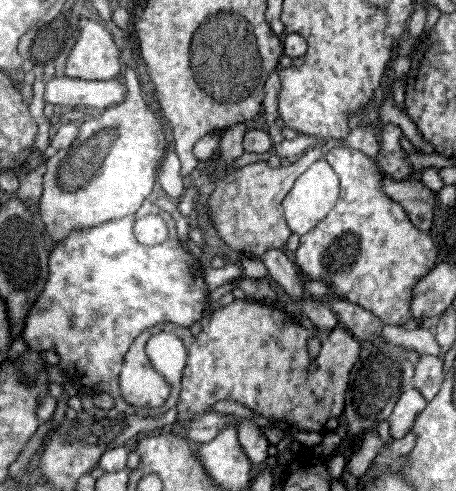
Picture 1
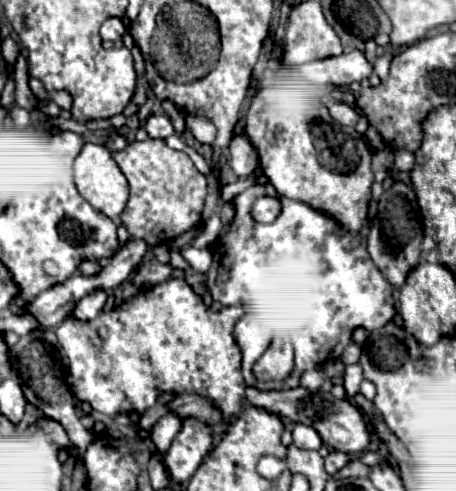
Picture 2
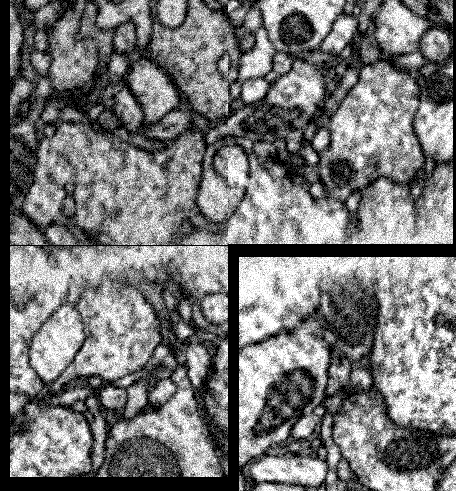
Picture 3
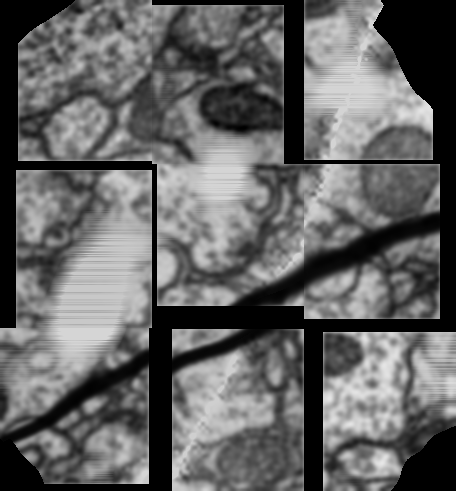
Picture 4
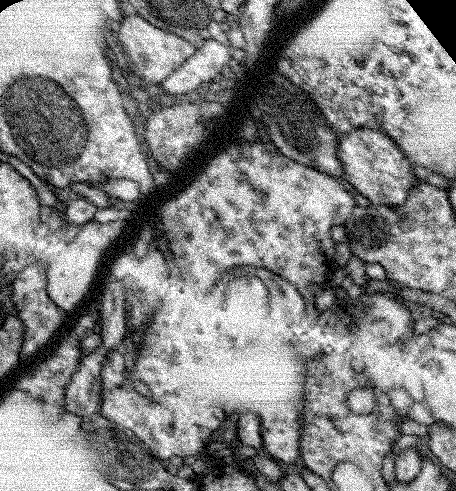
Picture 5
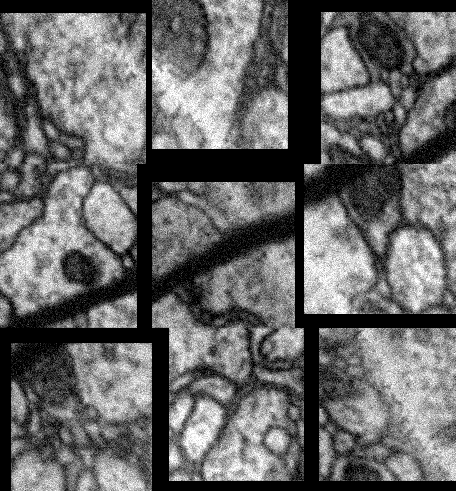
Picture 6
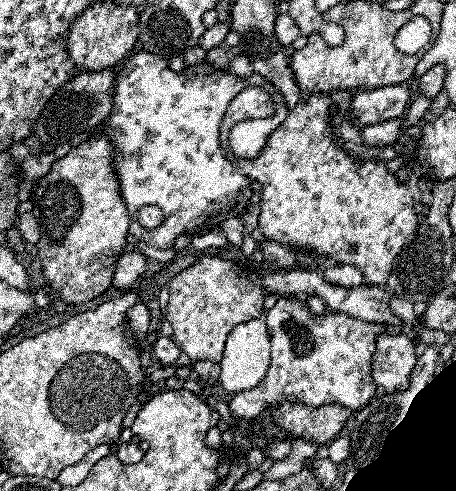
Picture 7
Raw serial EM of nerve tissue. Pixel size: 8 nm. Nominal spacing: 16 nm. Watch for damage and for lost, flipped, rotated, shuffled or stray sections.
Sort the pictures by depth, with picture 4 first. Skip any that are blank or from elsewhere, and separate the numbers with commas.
4, 1, 3, 6, 5, 2, 7

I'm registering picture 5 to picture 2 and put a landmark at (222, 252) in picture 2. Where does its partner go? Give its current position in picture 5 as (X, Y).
(166, 242)

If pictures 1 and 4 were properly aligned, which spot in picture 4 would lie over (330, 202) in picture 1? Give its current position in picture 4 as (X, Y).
(330, 294)

